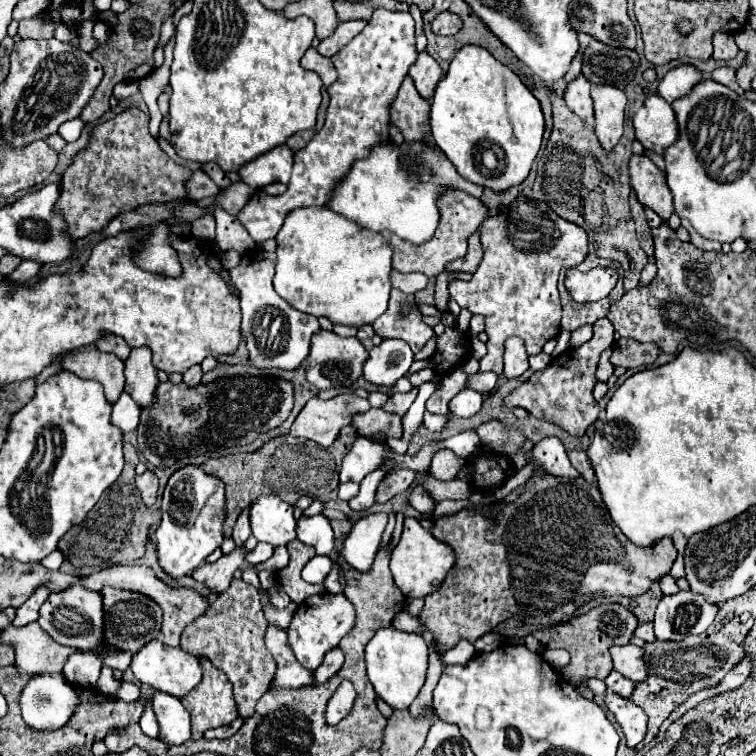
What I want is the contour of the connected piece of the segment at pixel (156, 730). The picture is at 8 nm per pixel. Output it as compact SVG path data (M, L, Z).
M140 695L140 703L144 705L144 715L140 719L140 727L144 729L144 733L148 733L150 737L158 737L160 735L160 725L156 721L154 709L152 709L152 701L148 695Z

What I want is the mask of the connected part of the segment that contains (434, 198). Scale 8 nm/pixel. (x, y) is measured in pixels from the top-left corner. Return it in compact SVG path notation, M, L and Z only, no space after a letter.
M382 141L376 145L376 149L370 151L366 159L358 159L352 163L350 171L338 181L334 187L326 207L332 209L334 213L354 221L360 227L366 227L370 231L390 231L398 235L404 241L410 241L414 245L422 245L432 239L438 223L440 223L440 211L438 211L438 199L446 191L464 191L472 197L482 197L484 187L466 181L464 177L458 175L456 167L448 161L448 157L434 145L412 141L412 143L402 143L396 145L394 141Z

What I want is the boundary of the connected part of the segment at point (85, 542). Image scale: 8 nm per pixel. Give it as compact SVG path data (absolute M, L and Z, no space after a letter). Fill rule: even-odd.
M124 443L124 459L126 465L116 483L104 491L104 497L100 497L100 501L94 505L88 517L80 525L76 525L76 529L68 531L58 545L58 549L86 573L108 569L118 563L132 563L134 559L142 557L148 529L160 523L160 513L152 513L152 509L144 505L134 485L134 467L138 463L138 453L130 443Z

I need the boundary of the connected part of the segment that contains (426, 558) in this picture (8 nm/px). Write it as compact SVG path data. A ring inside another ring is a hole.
M414 517L404 519L402 537L392 551L390 571L394 575L398 589L406 597L426 597L428 593L434 593L444 581L444 577L448 575L448 571L454 567L454 563L456 563L456 553L448 543L438 541L428 529L420 525L418 519Z

